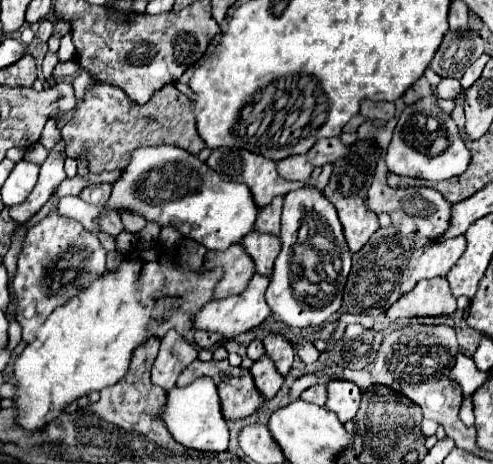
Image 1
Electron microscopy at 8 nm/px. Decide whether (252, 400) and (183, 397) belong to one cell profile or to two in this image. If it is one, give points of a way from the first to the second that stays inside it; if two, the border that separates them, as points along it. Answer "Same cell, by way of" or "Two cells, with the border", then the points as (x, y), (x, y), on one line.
Two cells, with the border (176, 387), (185, 388), (191, 382), (202, 377), (212, 378), (217, 387), (224, 419), (227, 422)

